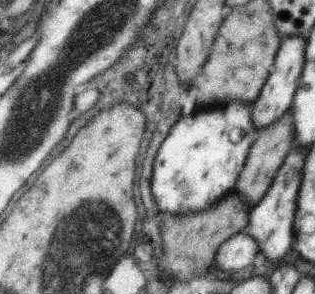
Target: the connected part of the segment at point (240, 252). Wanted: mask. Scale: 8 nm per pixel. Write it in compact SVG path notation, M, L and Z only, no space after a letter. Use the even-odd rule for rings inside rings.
M245 230L234 234L219 251L216 265L225 272L240 271L254 263L259 253L259 243Z

